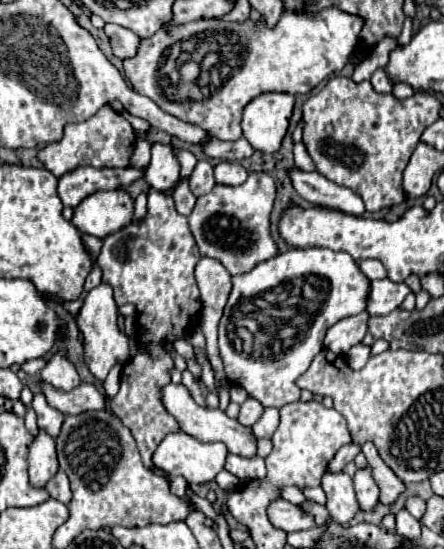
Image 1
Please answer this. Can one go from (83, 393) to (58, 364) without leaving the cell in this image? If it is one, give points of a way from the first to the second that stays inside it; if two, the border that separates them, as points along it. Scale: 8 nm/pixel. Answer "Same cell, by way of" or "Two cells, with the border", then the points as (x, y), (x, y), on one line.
Two cells, with the border (38, 380), (47, 382), (54, 386), (54, 388), (58, 388), (58, 390), (65, 391), (72, 390), (81, 382)

